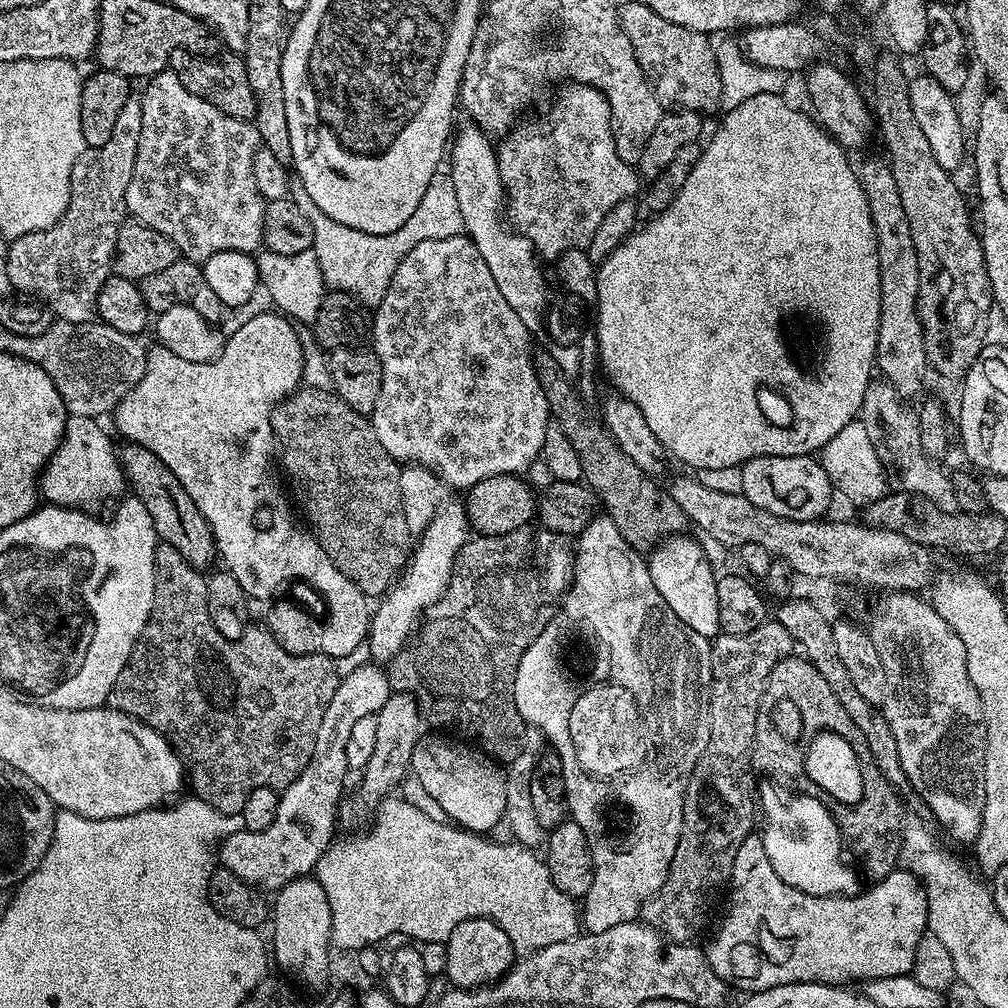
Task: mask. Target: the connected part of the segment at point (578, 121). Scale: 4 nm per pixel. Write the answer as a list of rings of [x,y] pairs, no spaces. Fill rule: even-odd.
[[[568,82],[565,83],[563,87],[564,89],[562,89],[556,96],[556,105],[553,106],[552,113],[550,113],[545,120],[536,120],[533,124],[522,125],[523,123],[521,123],[519,126],[513,127],[511,131],[509,131],[507,135],[499,141],[501,144],[498,144],[498,147],[496,148],[498,170],[500,171],[502,182],[504,183],[506,215],[509,221],[514,225],[516,231],[523,234],[526,239],[532,241],[533,249],[535,249],[541,257],[544,255],[552,256],[552,258],[559,258],[564,252],[571,248],[587,249],[588,243],[594,236],[595,230],[598,229],[599,224],[602,222],[606,214],[609,214],[611,208],[618,206],[620,200],[627,200],[635,197],[642,184],[642,180],[638,175],[637,169],[633,167],[629,161],[624,160],[618,154],[618,150],[616,149],[616,134],[612,127],[612,111],[608,105],[607,98],[604,97],[597,88],[592,88],[589,84]]]

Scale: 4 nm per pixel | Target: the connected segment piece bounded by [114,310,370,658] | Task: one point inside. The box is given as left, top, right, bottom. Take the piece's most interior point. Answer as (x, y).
(210, 422)

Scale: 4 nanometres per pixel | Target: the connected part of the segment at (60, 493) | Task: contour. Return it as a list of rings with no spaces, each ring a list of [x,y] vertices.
[[[69,416],[64,423],[64,437],[38,477],[38,492],[49,505],[91,509],[111,496],[125,491],[124,470],[120,467],[117,445],[112,445],[108,432],[99,419],[90,416]]]

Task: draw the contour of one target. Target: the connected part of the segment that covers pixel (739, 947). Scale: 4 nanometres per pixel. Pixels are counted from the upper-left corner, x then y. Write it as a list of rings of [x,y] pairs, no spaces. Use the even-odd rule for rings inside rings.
[[[759,835],[747,836],[738,846],[738,854],[734,854],[734,866],[732,867],[732,878],[730,889],[732,897],[728,900],[728,913],[720,924],[720,929],[712,936],[712,941],[706,944],[706,955],[714,974],[722,978],[724,983],[733,989],[741,988],[741,993],[751,994],[770,990],[774,986],[786,986],[787,984],[835,984],[837,986],[847,985],[847,980],[860,980],[867,982],[878,978],[890,978],[891,976],[909,975],[914,966],[914,950],[918,950],[918,942],[928,932],[928,903],[926,902],[926,890],[922,882],[914,874],[903,870],[893,870],[889,876],[876,880],[873,888],[865,887],[857,896],[815,896],[806,894],[802,890],[794,890],[778,874],[774,874],[774,866],[770,866],[770,858],[766,858],[766,846]]]

